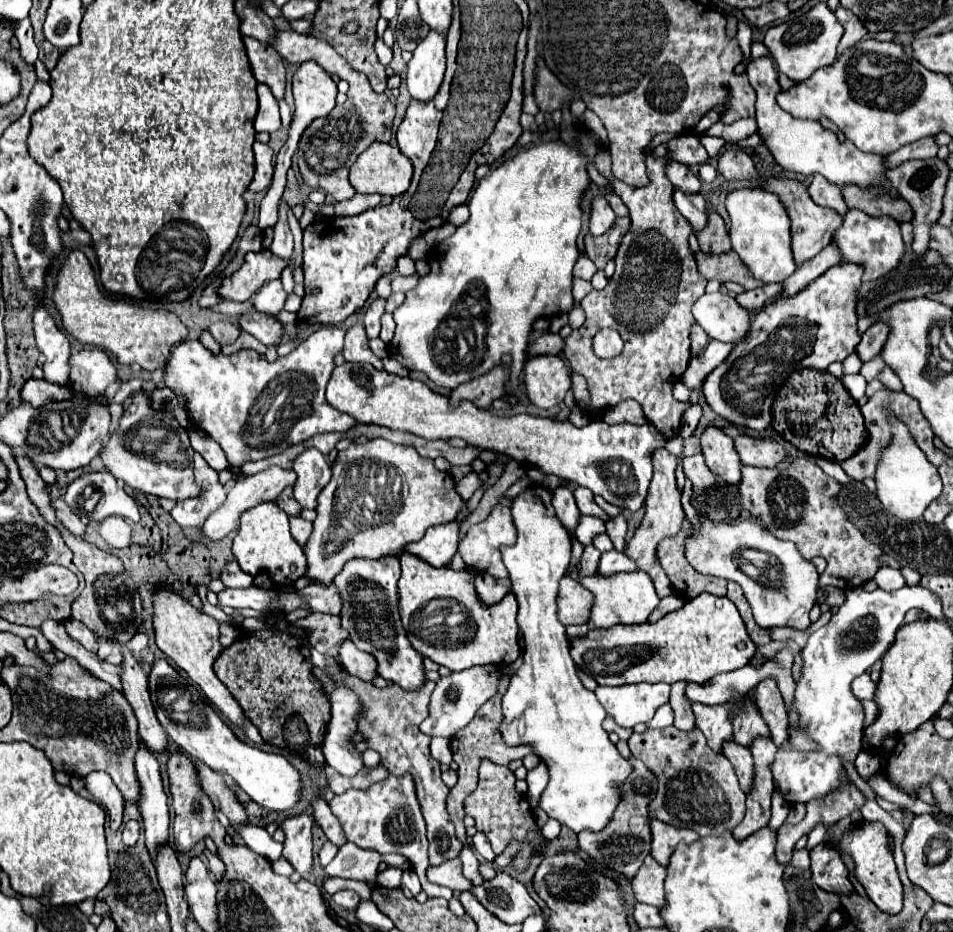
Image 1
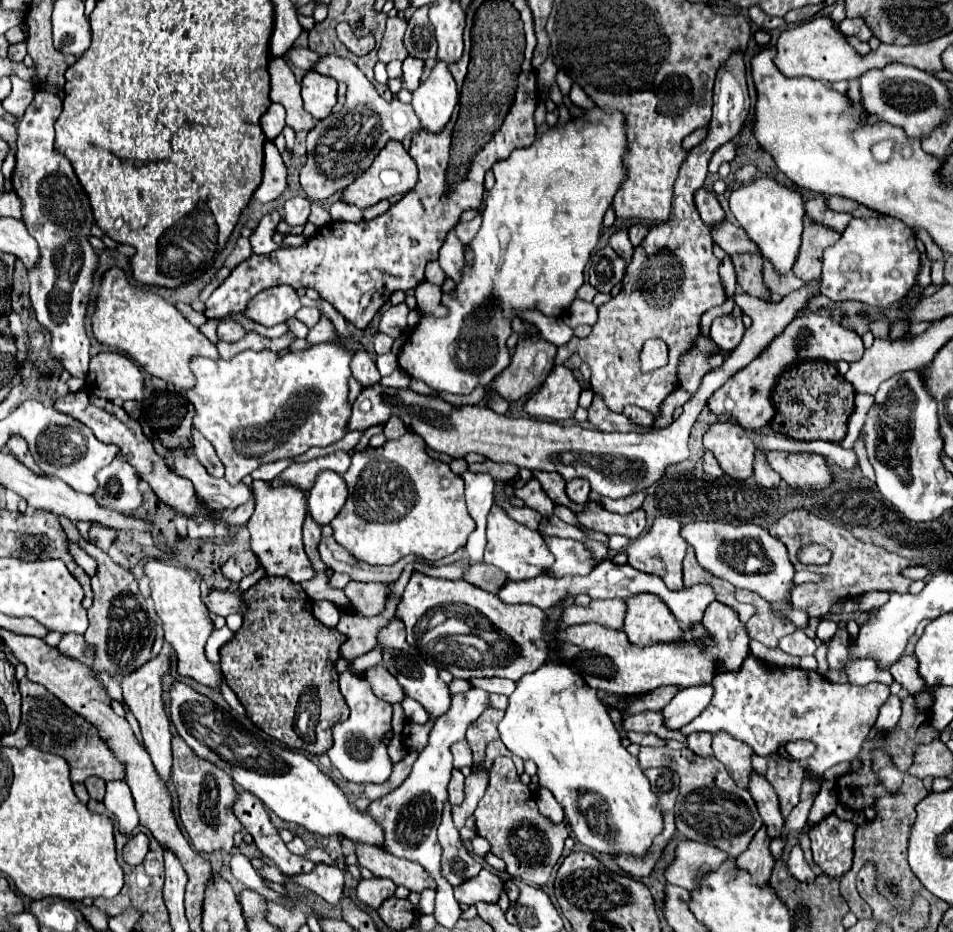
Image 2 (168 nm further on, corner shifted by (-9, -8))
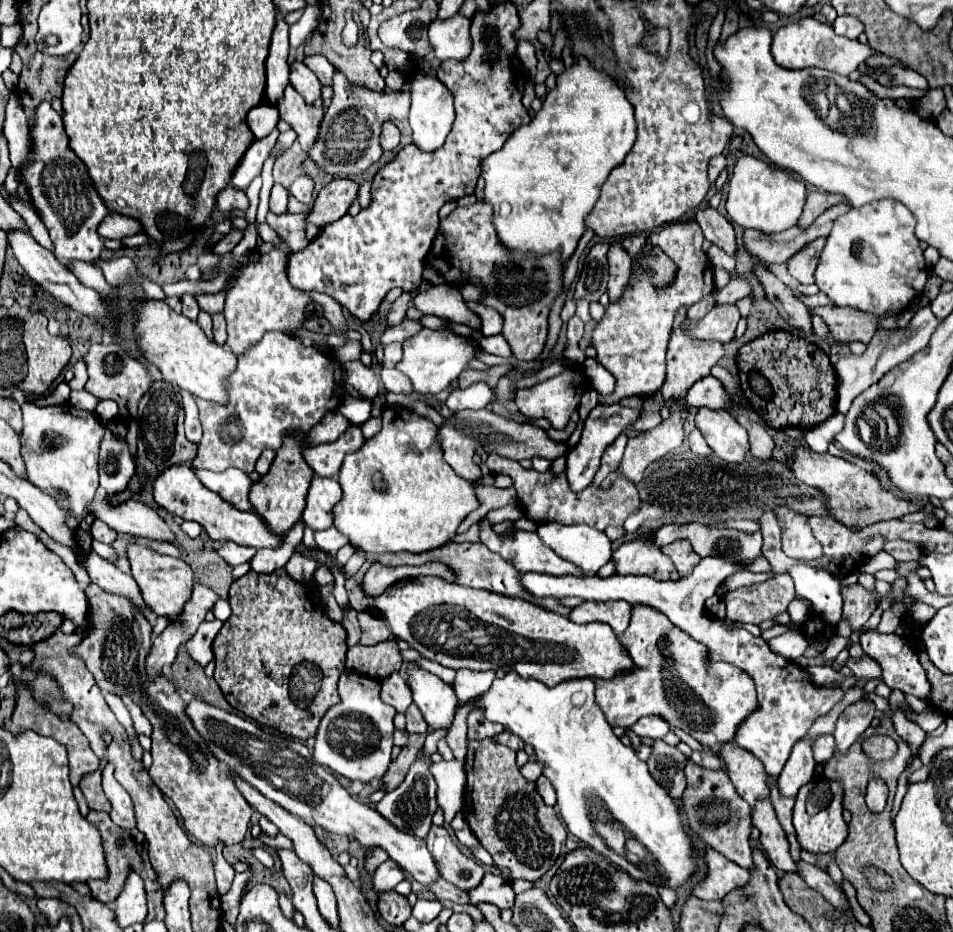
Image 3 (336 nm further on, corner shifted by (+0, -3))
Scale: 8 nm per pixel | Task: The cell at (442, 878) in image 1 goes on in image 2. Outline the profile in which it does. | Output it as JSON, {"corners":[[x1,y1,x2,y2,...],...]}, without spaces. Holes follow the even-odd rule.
{"corners":[[482,870,472,880,464,880,460,886,454,886,454,898,468,906,474,906,476,902,496,902,502,888,504,884,496,874]]}

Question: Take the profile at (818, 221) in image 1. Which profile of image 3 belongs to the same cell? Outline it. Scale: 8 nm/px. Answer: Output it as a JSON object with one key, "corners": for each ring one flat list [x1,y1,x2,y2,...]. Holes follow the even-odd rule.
{"corners":[[819,237,815,239,815,243,809,243,803,251,799,251,787,265,789,265,789,271,791,275,803,283,803,285,811,285,815,283,815,269,817,269,817,263,819,263,819,255,825,247,825,237]]}

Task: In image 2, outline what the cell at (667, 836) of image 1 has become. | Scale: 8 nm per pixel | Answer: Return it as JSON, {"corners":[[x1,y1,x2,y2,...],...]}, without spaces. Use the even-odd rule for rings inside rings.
{"corners":[[682,840,676,846,674,860,666,868,666,880,680,888,692,890,704,872,718,868,726,858,728,854,716,846]]}

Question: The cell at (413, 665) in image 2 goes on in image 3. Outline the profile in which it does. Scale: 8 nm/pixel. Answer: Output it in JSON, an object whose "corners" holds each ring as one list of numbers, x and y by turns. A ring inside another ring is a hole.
{"corners":[[405,663,403,669,407,671,407,683,413,691,413,701,423,711,427,725,431,729,449,729,459,705,453,687,415,663]]}

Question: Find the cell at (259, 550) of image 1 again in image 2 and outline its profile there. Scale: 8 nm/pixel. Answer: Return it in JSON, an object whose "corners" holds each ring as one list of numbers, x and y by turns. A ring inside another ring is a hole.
{"corners":[[252,482,252,494,256,496,256,510,248,520,246,528,250,532,250,548,264,568,266,576,288,576,292,582,300,584,314,578,314,568,302,546,302,522,306,516,306,496,298,488,282,486,270,488,268,482]]}

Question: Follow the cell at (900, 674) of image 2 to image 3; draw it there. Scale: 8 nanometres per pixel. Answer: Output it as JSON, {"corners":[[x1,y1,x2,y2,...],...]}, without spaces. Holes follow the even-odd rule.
{"corners":[[869,629,869,631,861,633,859,643,861,643,865,655,869,655,871,659,875,659,881,665,881,671,883,671,881,679,887,687,915,695,917,699,927,697,929,683,927,683,927,677,925,677,925,669,919,663,919,655,915,651,915,645,907,637,901,637,901,635,895,635,895,633,885,635,885,633,879,633,875,629]]}

